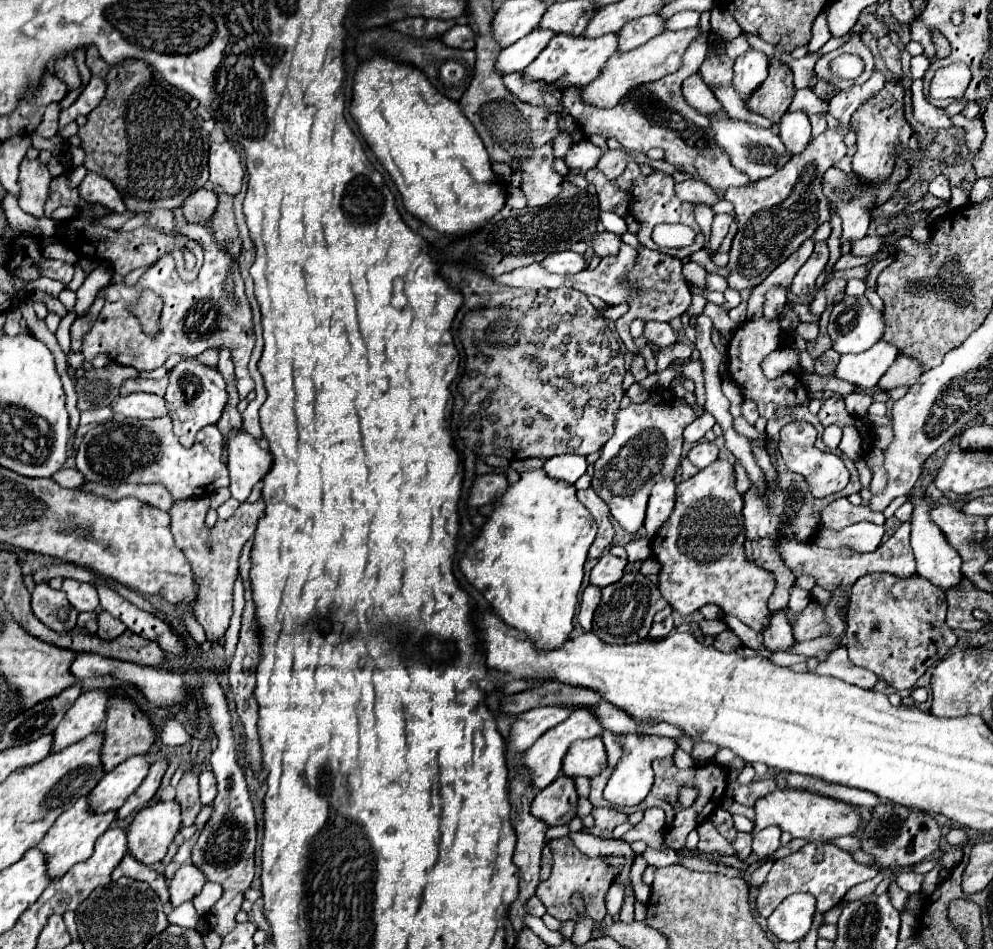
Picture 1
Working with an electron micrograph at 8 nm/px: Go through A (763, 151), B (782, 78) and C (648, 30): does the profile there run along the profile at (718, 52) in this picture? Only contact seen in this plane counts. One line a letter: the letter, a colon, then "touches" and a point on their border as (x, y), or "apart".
A: touches (748, 122)
B: touches (757, 113)
C: apart

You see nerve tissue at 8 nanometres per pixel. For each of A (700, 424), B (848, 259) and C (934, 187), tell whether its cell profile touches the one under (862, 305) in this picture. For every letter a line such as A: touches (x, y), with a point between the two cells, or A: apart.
A: apart
B: apart
C: apart

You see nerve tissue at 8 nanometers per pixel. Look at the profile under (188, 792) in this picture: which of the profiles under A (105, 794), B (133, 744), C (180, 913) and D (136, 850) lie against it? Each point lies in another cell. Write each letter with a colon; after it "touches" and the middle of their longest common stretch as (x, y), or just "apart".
A: apart
B: apart
C: apart
D: touches (180, 811)

